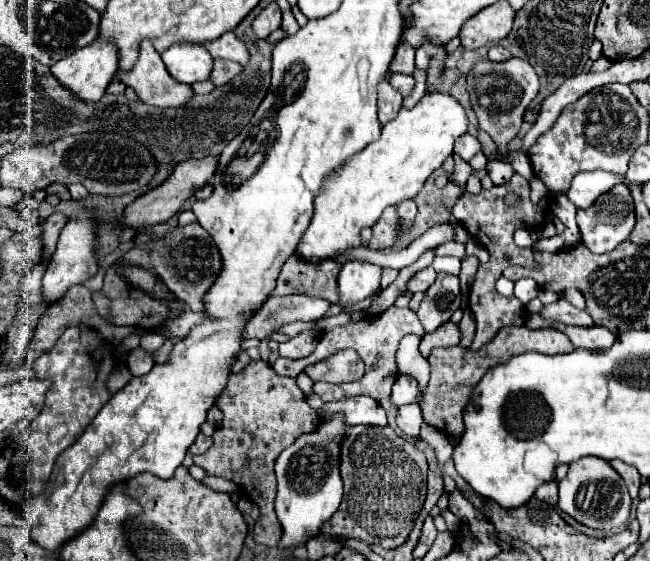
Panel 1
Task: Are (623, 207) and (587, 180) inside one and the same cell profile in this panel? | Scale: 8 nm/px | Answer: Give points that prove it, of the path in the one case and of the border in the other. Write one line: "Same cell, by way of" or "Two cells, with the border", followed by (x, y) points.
Two cells, with the border (577, 209), (591, 207), (600, 195), (606, 194), (612, 187), (619, 184), (626, 184), (628, 186)

